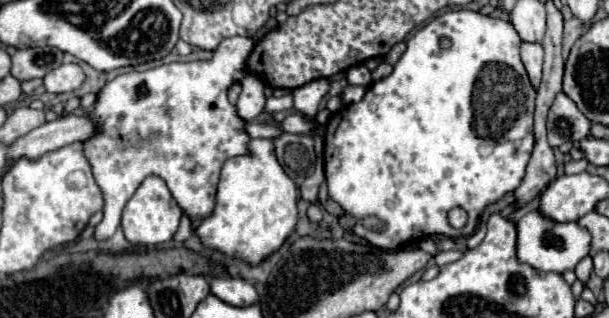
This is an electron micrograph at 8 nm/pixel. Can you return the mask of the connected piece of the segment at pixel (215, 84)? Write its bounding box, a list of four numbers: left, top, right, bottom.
[83,36,253,240]

